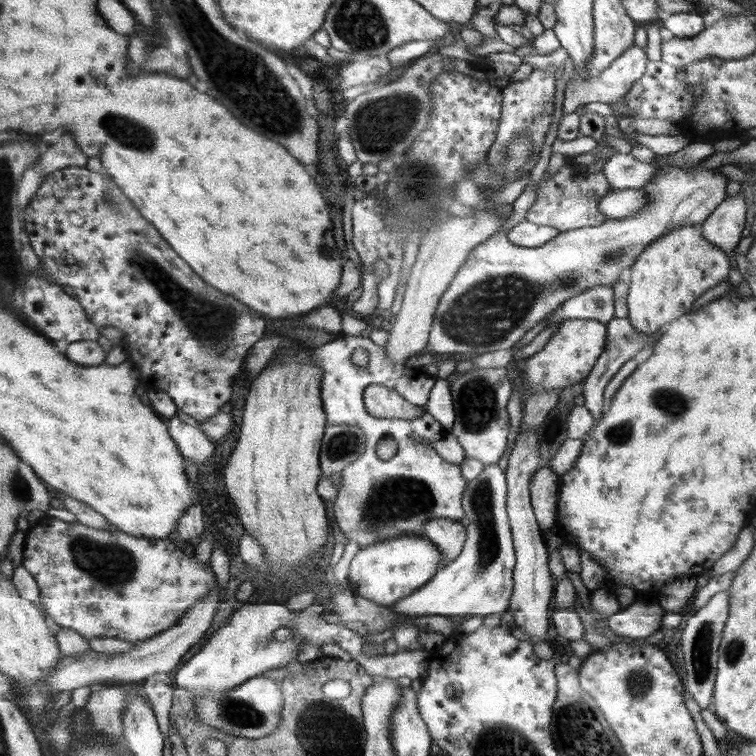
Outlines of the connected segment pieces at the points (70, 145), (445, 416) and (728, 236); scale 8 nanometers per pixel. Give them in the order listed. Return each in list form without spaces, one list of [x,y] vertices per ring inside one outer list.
[[[62,132],[62,138],[50,140],[48,149],[44,152],[38,163],[41,166],[42,174],[48,174],[61,168],[77,166],[84,167],[87,163],[87,156],[78,148],[68,132]]]
[[[437,377],[428,397],[428,402],[423,408],[432,415],[436,422],[442,425],[446,432],[450,432],[456,418],[453,408],[450,384],[442,378]]]
[[[742,191],[735,197],[726,197],[708,218],[701,223],[702,237],[710,240],[729,257],[743,238],[748,199]]]

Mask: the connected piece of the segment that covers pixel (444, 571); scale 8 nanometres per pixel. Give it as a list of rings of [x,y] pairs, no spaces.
[[[498,465],[485,466],[480,476],[466,484],[460,504],[464,510],[467,537],[458,558],[451,563],[439,565],[427,584],[391,606],[392,610],[403,615],[391,626],[398,650],[414,650],[410,644],[418,644],[419,628],[416,623],[419,617],[467,614],[485,617],[508,610],[514,587],[512,578],[515,550],[507,514],[507,484],[504,474]]]

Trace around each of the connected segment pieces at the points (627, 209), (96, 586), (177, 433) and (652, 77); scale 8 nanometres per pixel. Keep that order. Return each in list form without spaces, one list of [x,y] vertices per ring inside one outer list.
[[[641,188],[615,189],[600,199],[598,208],[608,219],[623,219],[636,214],[648,201]]]
[[[46,515],[42,516],[40,520],[37,520],[36,524],[30,527],[25,533],[23,561],[21,565],[32,574],[36,583],[38,583],[38,587],[40,588],[40,607],[49,617],[49,621],[54,628],[71,628],[86,640],[108,637],[134,643],[156,636],[159,632],[161,633],[167,628],[172,628],[172,626],[184,616],[184,613],[188,612],[188,609],[193,604],[196,604],[201,598],[207,596],[217,584],[211,566],[198,561],[196,555],[191,550],[184,549],[176,543],[174,539],[160,540],[147,539],[144,537],[136,538],[136,536],[130,536],[121,530],[96,530],[96,528],[88,528],[79,523],[54,520]]]
[[[177,416],[167,419],[170,437],[176,442],[180,455],[196,464],[212,462],[214,456],[213,442],[204,436],[200,427],[188,425]]]
[[[661,60],[648,61],[645,73],[630,87],[625,97],[626,106],[634,110],[634,117],[661,118],[680,124],[686,120],[694,103],[694,96],[686,90],[687,84],[677,75],[677,68]]]

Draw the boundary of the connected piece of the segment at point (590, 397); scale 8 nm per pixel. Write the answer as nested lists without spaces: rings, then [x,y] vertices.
[[[628,317],[611,318],[605,325],[607,331],[604,352],[600,353],[600,356],[592,367],[590,374],[583,380],[583,399],[585,402],[583,405],[591,412],[591,415],[596,419],[596,422],[602,418],[605,410],[602,400],[606,384],[608,384],[612,376],[614,376],[614,374],[616,374],[616,372],[626,364],[627,360],[636,356],[636,354],[638,354],[638,352],[640,352],[640,350],[642,350],[642,348],[647,344],[655,344],[660,334],[662,334],[661,330],[654,334],[642,334],[632,326]]]

